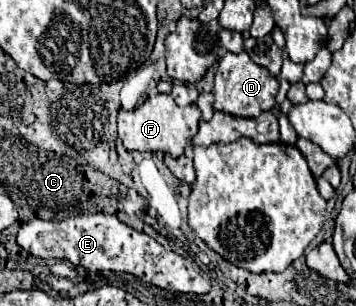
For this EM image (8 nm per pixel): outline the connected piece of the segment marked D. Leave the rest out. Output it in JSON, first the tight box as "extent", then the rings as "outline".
{"extent":[214,52,278,118],"outline":[[[228,52],[220,58],[214,74],[214,108],[232,116],[242,118],[256,118],[258,114],[272,110],[276,106],[276,92],[278,80],[266,72],[266,68],[254,64],[246,52],[232,54]]]}

